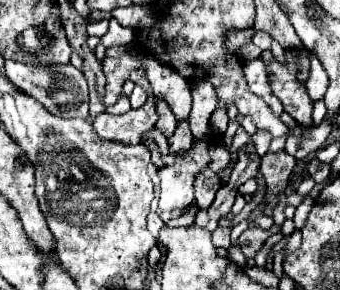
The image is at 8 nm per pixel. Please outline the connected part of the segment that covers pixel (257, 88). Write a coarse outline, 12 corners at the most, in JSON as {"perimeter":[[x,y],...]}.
{"perimeter":[[263,59],[243,65],[251,91],[273,107],[275,115],[283,105],[273,95]]}

